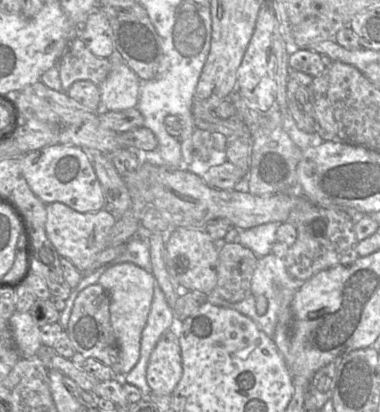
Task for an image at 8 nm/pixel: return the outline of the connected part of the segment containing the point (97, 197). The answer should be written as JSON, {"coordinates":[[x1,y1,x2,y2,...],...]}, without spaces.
{"coordinates":[[56,144,29,152,21,158,21,176,45,204,61,202,80,213,99,211,105,205,101,184,81,147]]}

